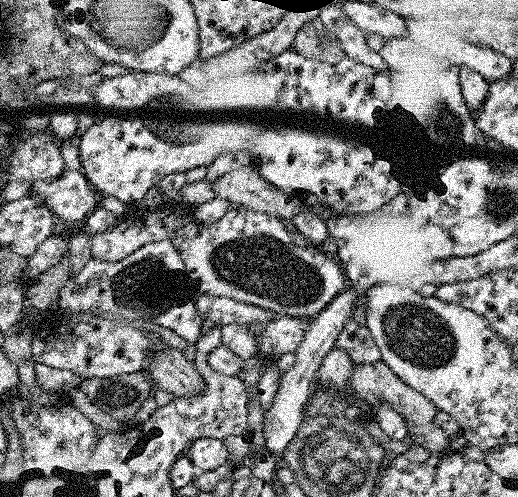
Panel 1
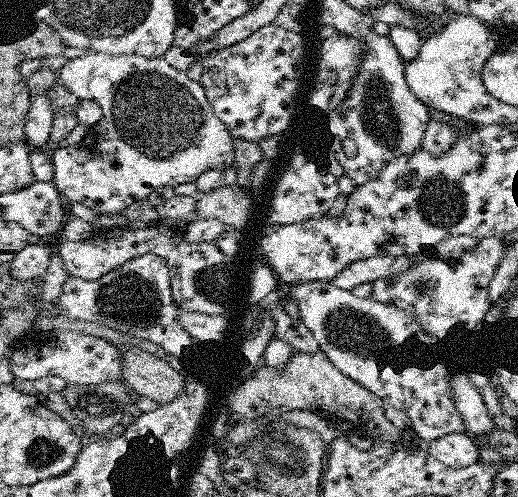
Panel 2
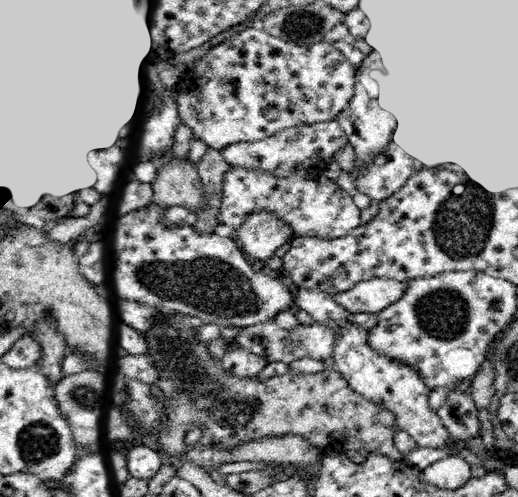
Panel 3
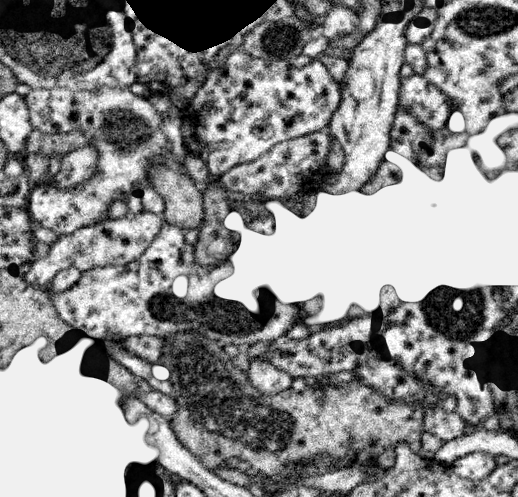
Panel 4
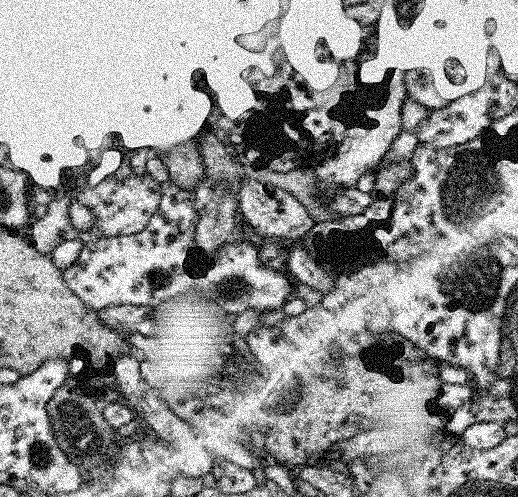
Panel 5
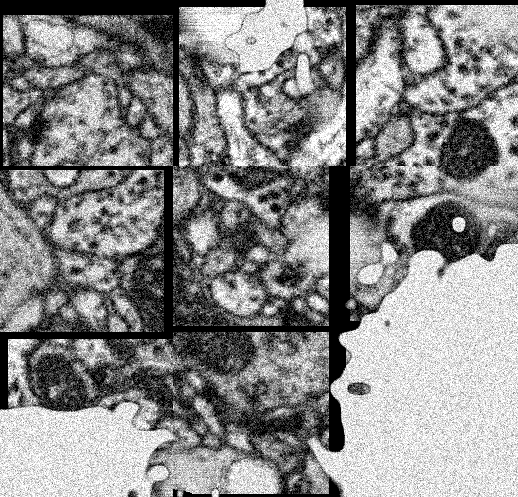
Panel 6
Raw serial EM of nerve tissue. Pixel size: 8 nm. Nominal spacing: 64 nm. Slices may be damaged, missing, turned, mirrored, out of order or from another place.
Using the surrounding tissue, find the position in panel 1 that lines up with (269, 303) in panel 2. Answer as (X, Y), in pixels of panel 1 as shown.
(338, 303)

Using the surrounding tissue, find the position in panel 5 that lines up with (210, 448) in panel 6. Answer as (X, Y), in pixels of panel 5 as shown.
(267, 486)

